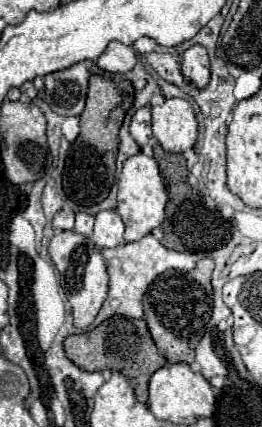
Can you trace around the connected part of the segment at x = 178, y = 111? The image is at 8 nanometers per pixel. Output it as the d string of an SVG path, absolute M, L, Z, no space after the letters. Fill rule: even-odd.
M170 98L162 106L152 106L152 132L166 152L184 152L196 144L198 122L190 102Z

